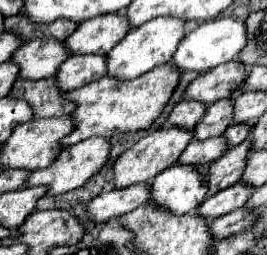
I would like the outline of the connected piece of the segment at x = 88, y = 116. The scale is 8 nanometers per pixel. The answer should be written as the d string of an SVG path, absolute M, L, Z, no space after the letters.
M165 64L165 66L153 68L151 72L145 72L139 78L129 80L129 84L113 84L113 80L109 80L105 76L97 82L91 82L77 90L65 92L63 98L75 104L75 110L71 112L75 128L61 140L61 144L71 146L71 144L77 144L91 136L111 138L115 134L137 132L137 130L149 128L155 122L155 118L161 114L165 102L169 100L171 92L175 90L177 82L179 82L179 70L173 64Z

